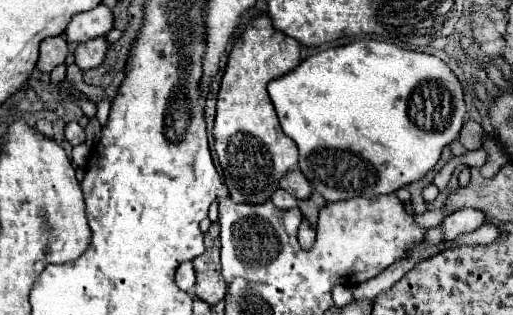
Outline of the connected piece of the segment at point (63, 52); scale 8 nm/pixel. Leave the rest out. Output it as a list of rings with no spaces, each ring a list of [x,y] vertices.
[[[62,36],[46,38],[40,44],[40,58],[38,58],[38,70],[40,72],[52,72],[56,66],[64,64],[68,56],[68,46]]]

